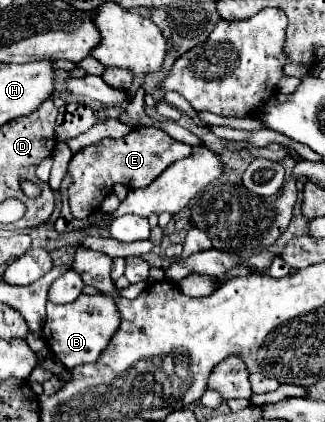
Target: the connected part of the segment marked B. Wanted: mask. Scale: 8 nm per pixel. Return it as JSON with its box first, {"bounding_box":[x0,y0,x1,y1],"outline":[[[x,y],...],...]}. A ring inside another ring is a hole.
{"bounding_box":[43,295,121,369],"outline":[[[79,295],[73,303],[53,305],[47,303],[47,321],[43,327],[43,339],[53,355],[67,367],[73,369],[83,363],[95,363],[103,349],[109,345],[117,327],[121,325],[119,309],[111,295]]]}

